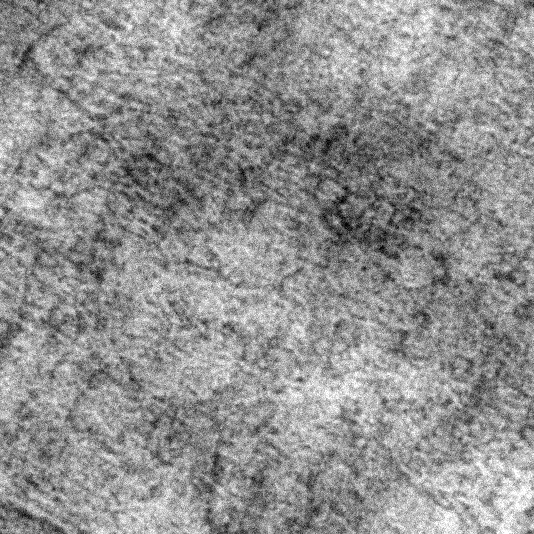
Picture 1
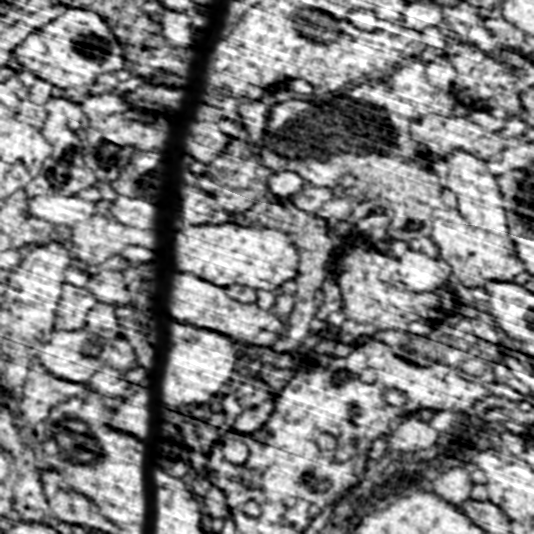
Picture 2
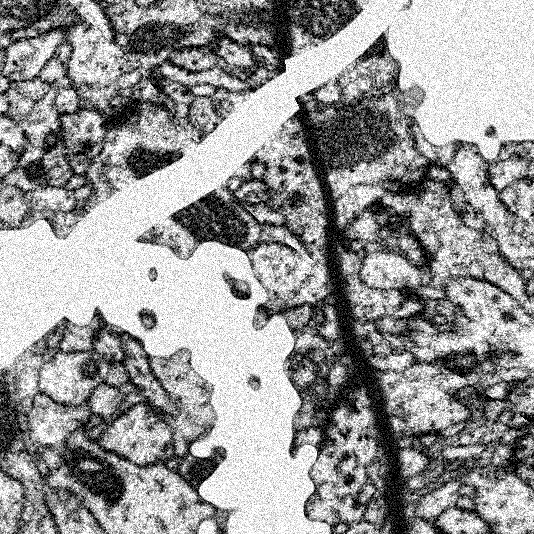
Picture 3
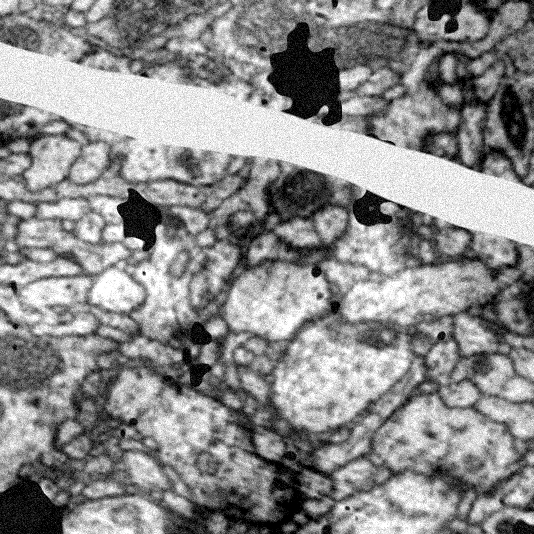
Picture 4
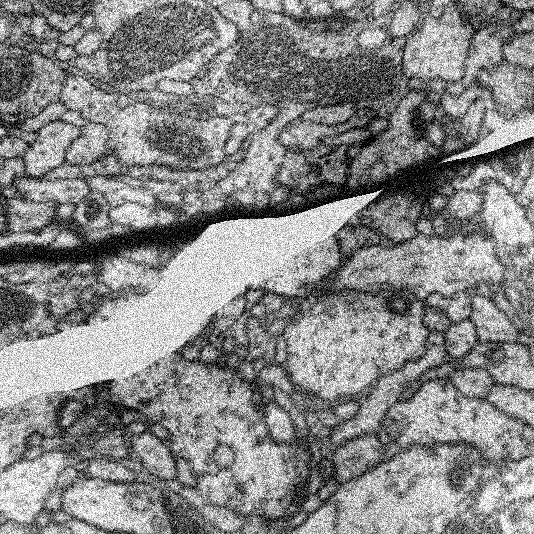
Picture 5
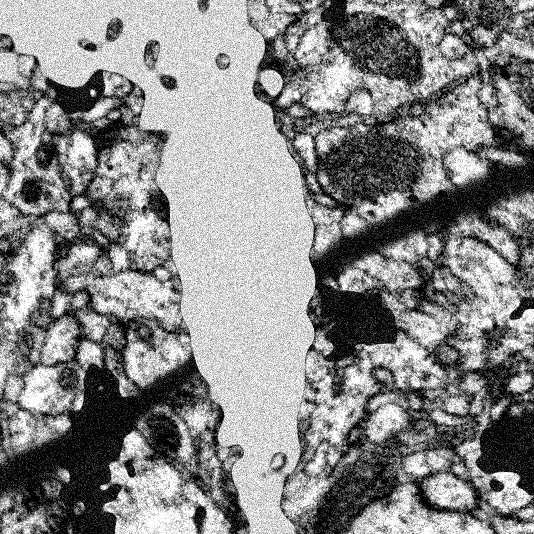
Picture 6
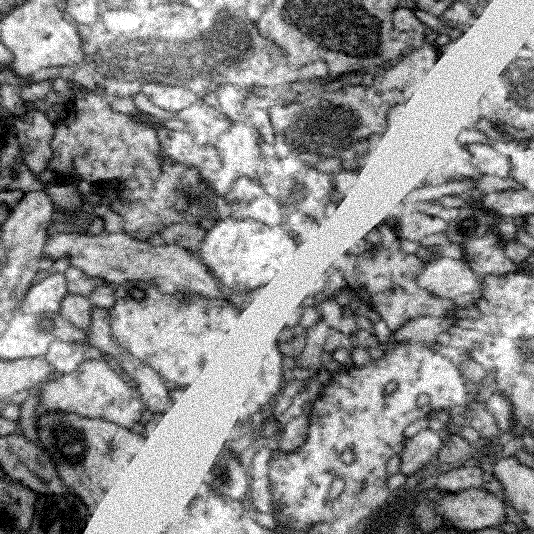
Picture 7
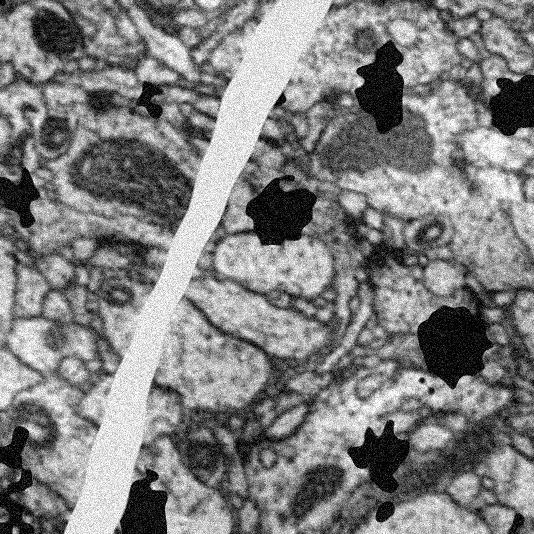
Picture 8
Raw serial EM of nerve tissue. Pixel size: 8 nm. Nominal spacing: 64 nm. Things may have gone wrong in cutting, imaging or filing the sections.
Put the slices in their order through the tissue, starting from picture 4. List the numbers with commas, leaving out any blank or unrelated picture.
4, 5, 7, 6, 3, 1, 2, 8

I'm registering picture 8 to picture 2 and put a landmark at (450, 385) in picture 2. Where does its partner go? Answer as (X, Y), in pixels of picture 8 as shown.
(466, 388)

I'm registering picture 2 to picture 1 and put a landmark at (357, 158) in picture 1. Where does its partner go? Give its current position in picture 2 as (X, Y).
(318, 151)

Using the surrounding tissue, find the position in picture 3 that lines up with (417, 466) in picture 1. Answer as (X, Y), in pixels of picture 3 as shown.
(420, 494)

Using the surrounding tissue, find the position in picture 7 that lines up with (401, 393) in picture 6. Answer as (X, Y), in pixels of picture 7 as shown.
(437, 414)

